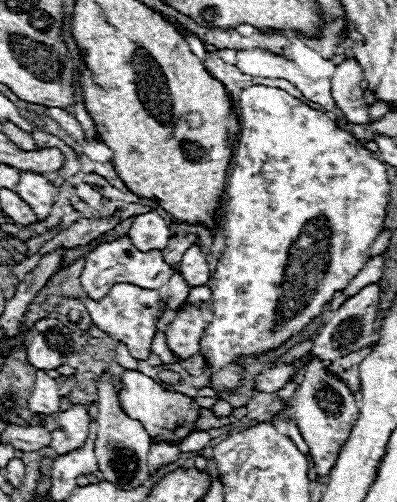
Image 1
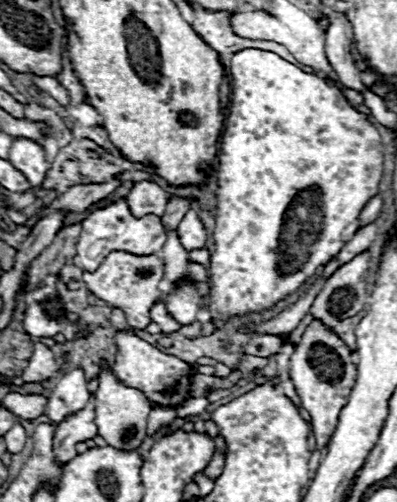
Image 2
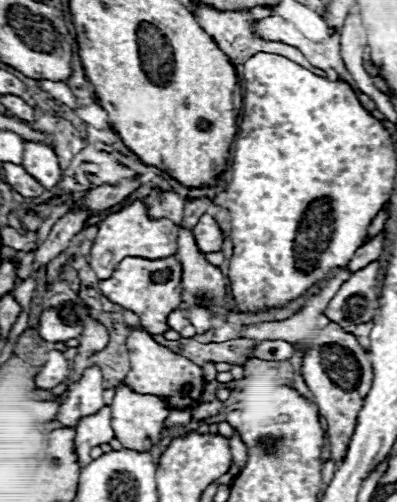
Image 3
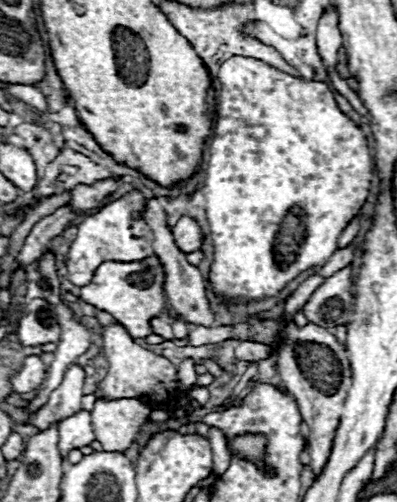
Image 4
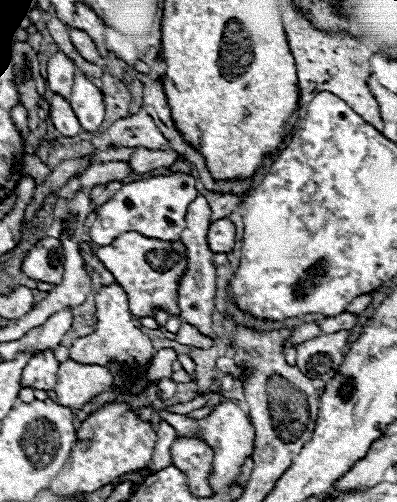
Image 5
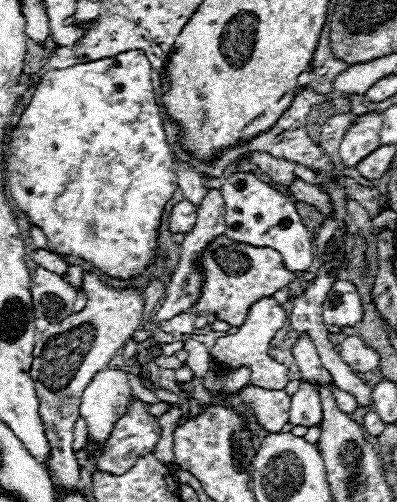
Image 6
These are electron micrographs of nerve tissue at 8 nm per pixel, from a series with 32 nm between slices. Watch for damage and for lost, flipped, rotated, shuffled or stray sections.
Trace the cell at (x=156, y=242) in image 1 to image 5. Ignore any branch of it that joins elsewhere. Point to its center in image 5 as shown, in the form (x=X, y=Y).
(x=196, y=290)

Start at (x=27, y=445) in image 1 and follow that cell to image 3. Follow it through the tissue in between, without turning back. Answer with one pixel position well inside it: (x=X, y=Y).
(x=42, y=412)

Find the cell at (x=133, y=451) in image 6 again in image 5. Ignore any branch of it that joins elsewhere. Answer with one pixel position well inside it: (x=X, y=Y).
(x=195, y=459)

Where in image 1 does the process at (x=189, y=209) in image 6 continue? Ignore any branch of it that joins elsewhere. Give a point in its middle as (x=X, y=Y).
(x=193, y=268)

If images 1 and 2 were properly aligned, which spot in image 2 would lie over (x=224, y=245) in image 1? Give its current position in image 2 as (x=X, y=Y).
(x=218, y=211)

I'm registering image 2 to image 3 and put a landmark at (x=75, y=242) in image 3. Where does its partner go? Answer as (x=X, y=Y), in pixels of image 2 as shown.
(x=61, y=236)

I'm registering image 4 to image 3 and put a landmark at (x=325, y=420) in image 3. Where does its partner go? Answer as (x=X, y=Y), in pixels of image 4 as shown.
(x=304, y=422)

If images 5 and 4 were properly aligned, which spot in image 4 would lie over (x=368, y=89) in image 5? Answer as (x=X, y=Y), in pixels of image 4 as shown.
(x=268, y=39)

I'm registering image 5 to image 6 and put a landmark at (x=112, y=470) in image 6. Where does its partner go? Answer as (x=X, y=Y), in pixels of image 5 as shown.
(x=201, y=496)

